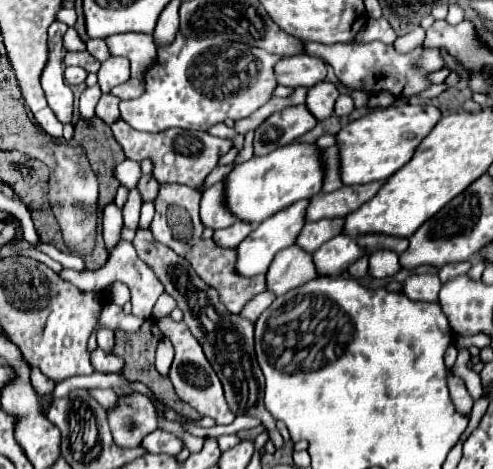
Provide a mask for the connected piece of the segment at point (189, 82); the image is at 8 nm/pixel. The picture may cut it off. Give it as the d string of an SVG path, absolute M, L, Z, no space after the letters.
M177 33L171 43L157 45L157 59L145 73L145 93L131 101L121 101L121 117L137 131L159 133L171 127L207 131L225 119L245 119L265 101L277 87L273 65L277 55L269 55L257 47L239 47L217 37L191 39Z

